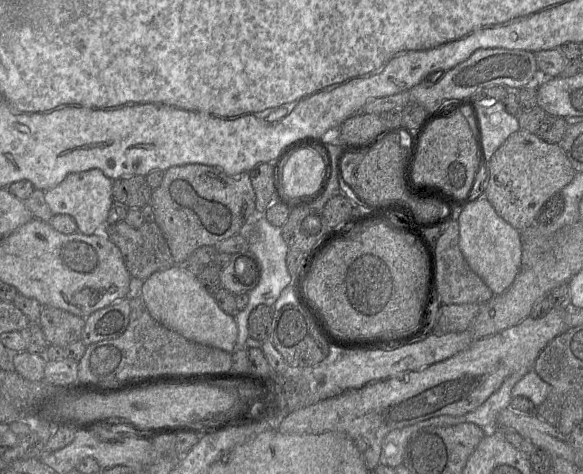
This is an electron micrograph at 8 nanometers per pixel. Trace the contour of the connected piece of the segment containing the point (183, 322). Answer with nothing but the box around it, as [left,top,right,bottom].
[140,265,238,353]

